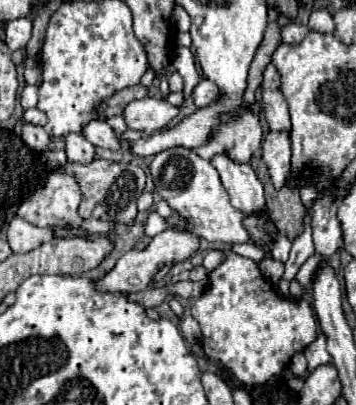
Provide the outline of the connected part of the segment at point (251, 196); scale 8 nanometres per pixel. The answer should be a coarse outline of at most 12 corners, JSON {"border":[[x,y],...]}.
{"border":[[228,154],[210,162],[238,210],[266,210],[264,188],[250,164]]}

